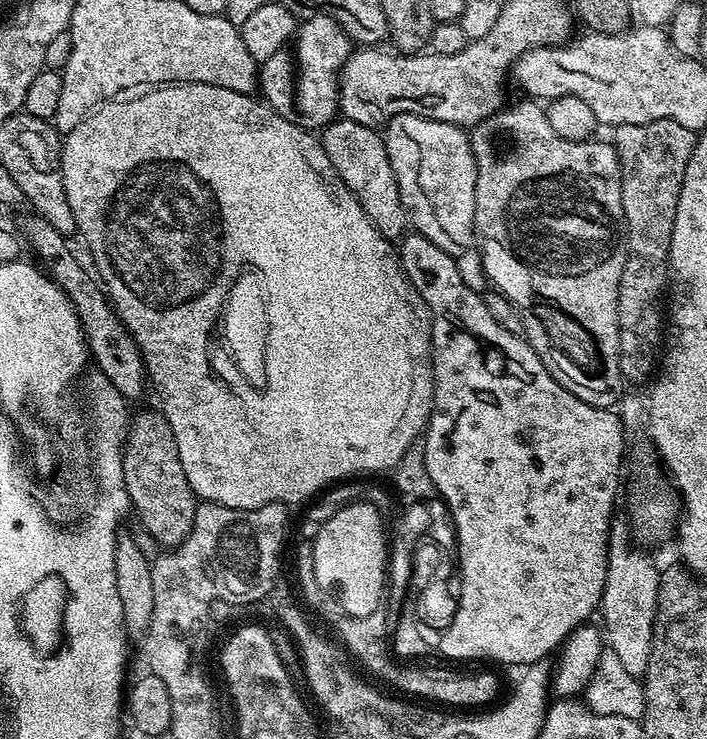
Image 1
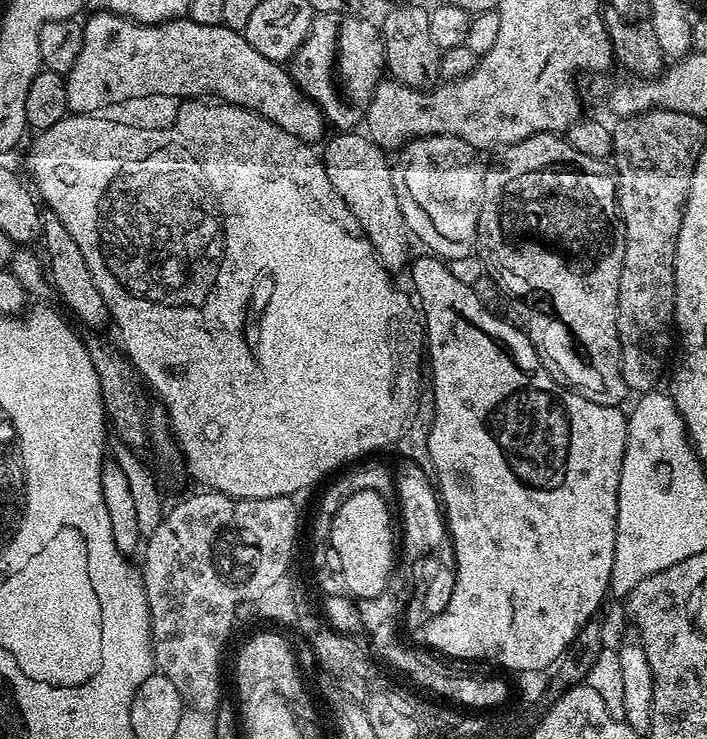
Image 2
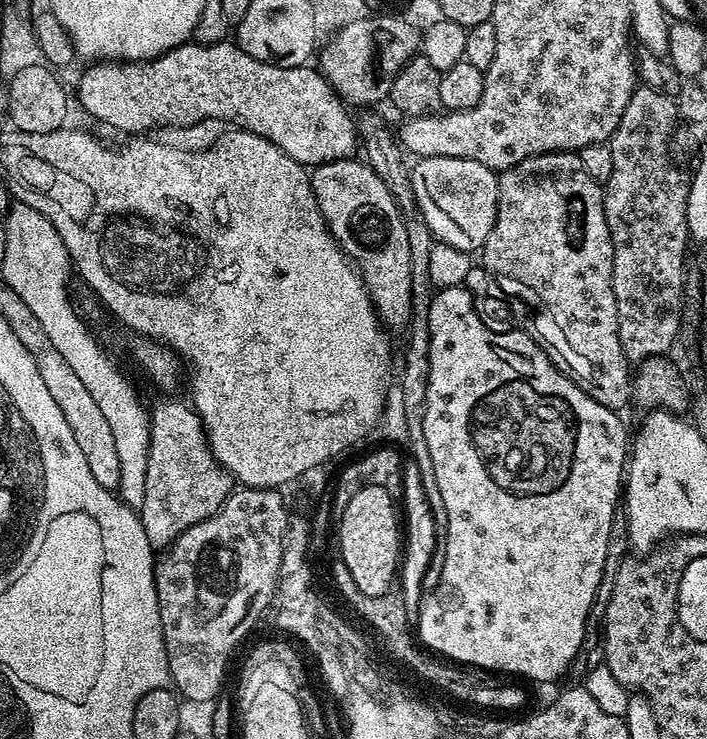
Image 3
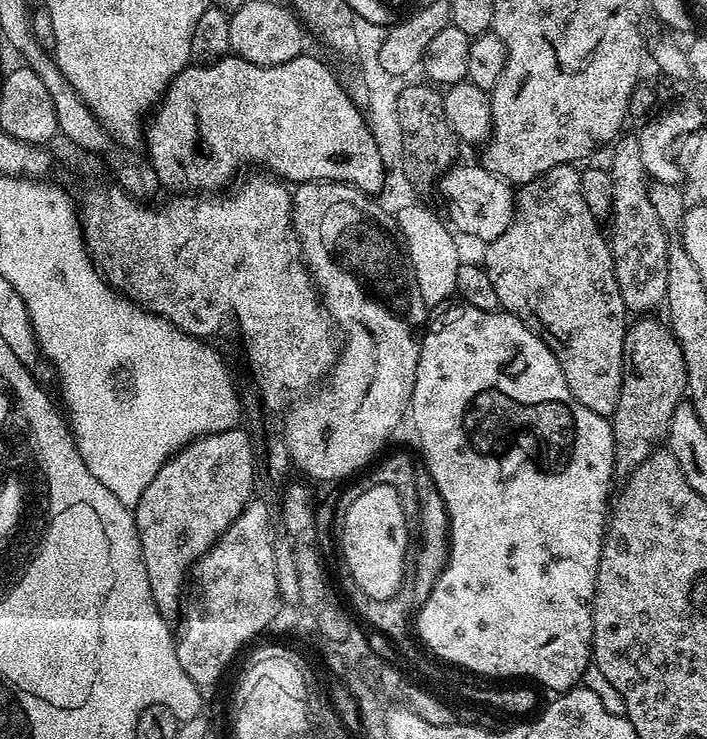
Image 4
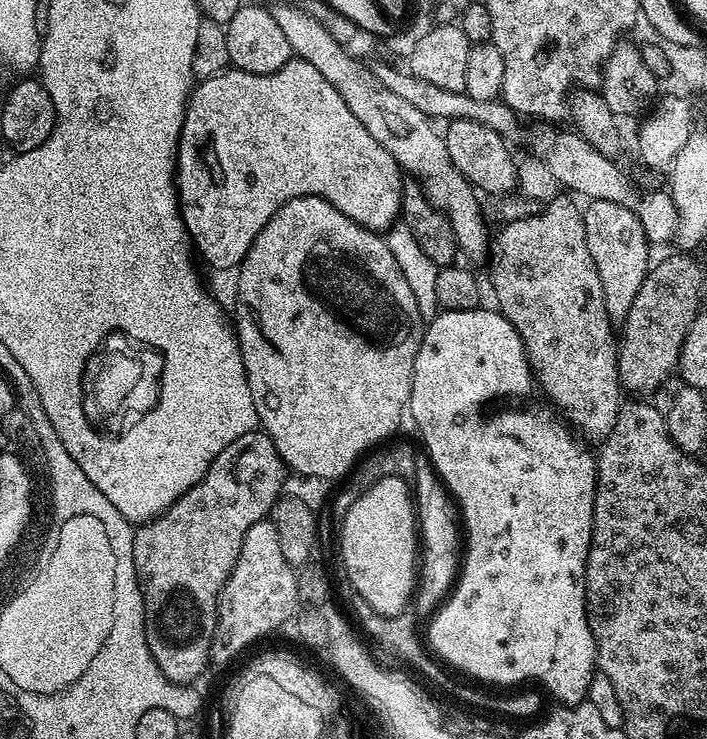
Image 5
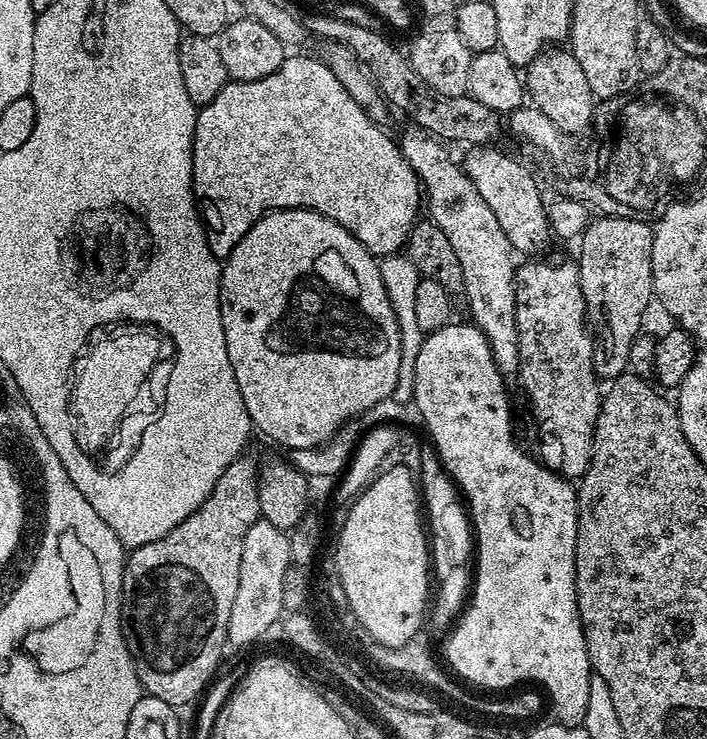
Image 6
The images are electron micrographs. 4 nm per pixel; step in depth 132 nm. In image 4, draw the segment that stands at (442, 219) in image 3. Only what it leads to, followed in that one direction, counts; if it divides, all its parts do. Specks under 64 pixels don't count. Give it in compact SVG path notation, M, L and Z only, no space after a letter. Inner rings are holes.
M479 163L462 164L449 168L438 181L440 196L444 199L445 210L448 211L447 219L457 233L465 232L468 236L477 236L483 242L491 242L512 221L516 210L513 185L501 176L495 176Z

